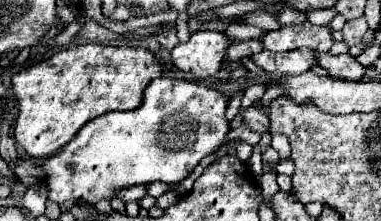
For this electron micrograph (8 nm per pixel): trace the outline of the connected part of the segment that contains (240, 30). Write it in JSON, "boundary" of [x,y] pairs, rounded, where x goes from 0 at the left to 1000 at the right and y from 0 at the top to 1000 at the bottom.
{"boundary":[[[617,100],[601,109],[598,131],[588,140],[588,158],[593,158],[598,176],[680,176],[688,167],[688,140],[682,140],[682,127],[675,118],[651,113],[643,104],[627,109]]]}

